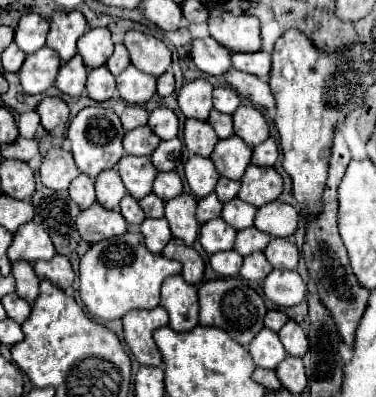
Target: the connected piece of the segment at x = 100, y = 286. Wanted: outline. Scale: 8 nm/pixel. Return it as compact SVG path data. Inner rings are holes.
M124 233L94 243L80 259L80 299L88 311L104 321L120 319L132 309L154 309L160 305L160 285L166 277L178 275L182 263L170 261L164 255L154 255L146 249L142 233Z

